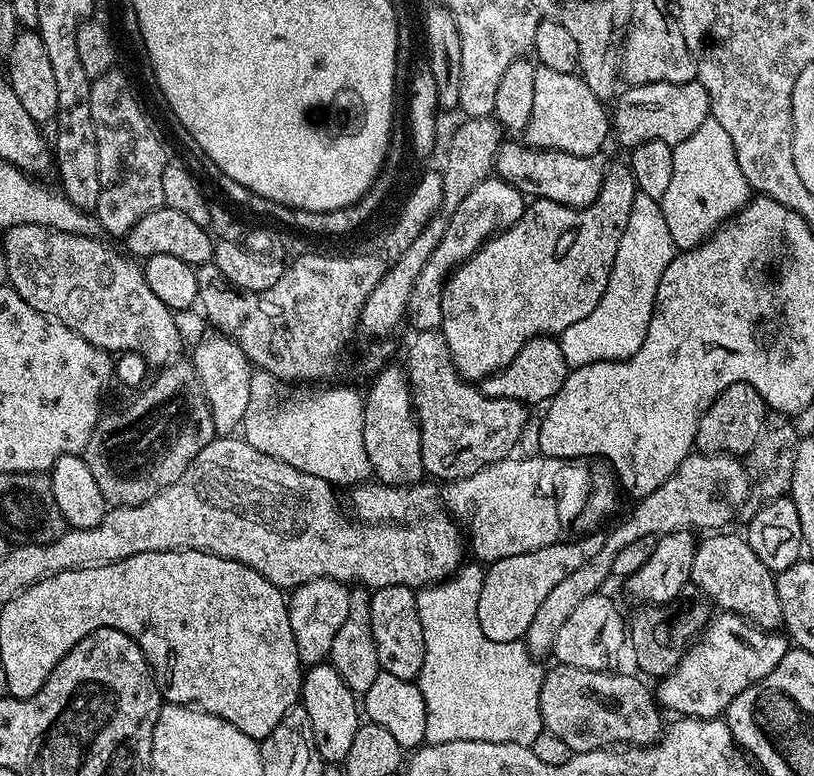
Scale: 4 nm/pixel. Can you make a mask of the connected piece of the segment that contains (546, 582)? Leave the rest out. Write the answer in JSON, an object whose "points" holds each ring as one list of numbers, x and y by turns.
{"points":[[588,534,575,542,545,543,530,554,514,554,510,558,491,561,484,574,482,594,478,594,478,626,486,638,490,638,490,642,523,638,530,622,534,622,534,613,550,595,550,590,554,590,566,574,574,574,578,566,590,562,603,545,603,535]]}

